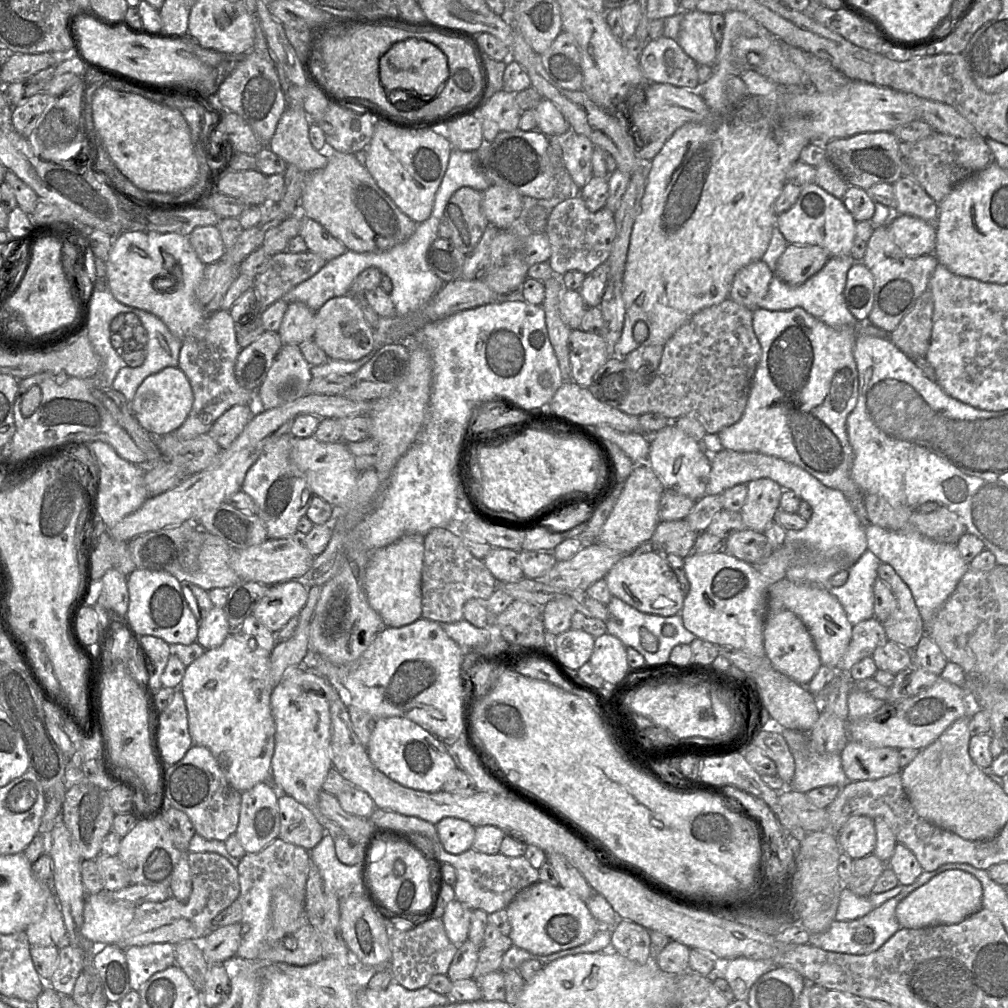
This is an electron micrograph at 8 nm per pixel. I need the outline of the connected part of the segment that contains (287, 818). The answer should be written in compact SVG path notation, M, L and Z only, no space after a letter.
M280 794L278 807L279 838L311 852L323 838L325 829L309 809L287 794Z

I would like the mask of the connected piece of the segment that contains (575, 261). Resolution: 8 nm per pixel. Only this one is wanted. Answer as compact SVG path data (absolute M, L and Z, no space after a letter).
M580 196L558 203L549 211L545 227L551 246L548 263L554 274L562 277L568 271L578 270L587 275L605 263L611 253L615 231L614 213L606 207L591 212Z

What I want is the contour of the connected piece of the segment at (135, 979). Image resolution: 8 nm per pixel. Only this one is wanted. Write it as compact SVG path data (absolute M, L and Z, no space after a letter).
M171 943L131 946L124 953L130 987L135 991L138 991L153 974L175 964L174 945Z

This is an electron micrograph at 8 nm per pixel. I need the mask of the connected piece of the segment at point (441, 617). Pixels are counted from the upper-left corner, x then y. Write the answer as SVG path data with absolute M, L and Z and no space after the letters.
M436 527L424 534L421 578L422 617L440 623L463 619L463 606L473 598L487 600L497 588L497 580L481 559L474 557L462 539L447 528Z

